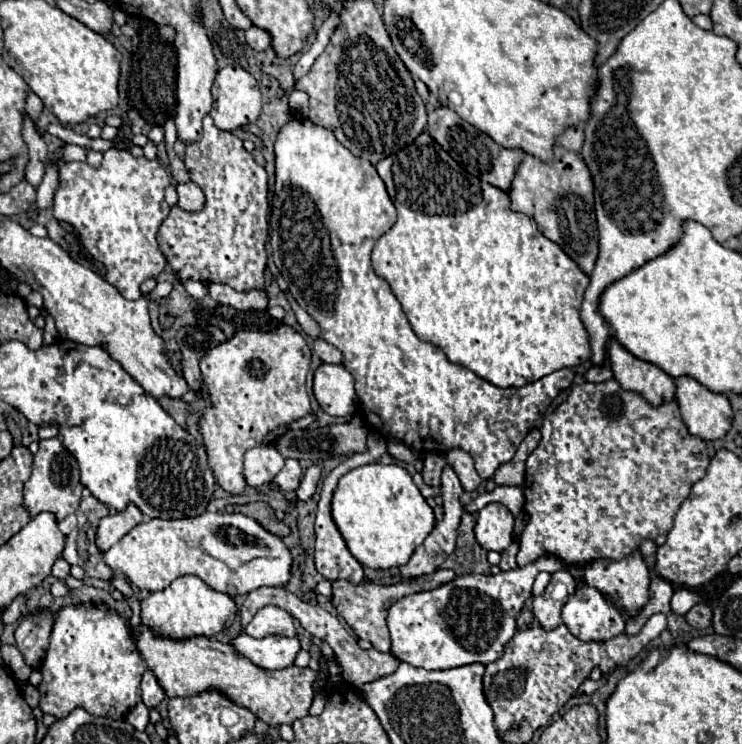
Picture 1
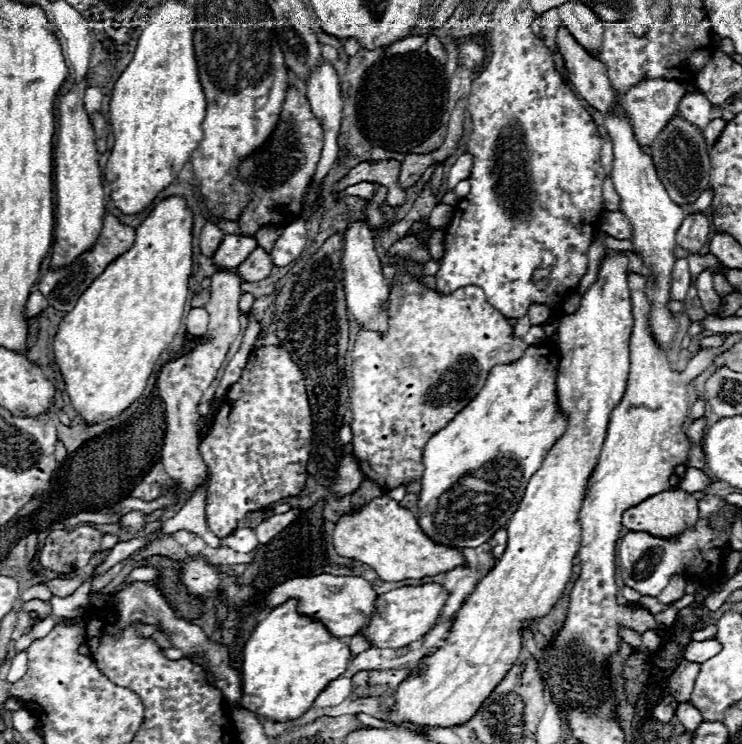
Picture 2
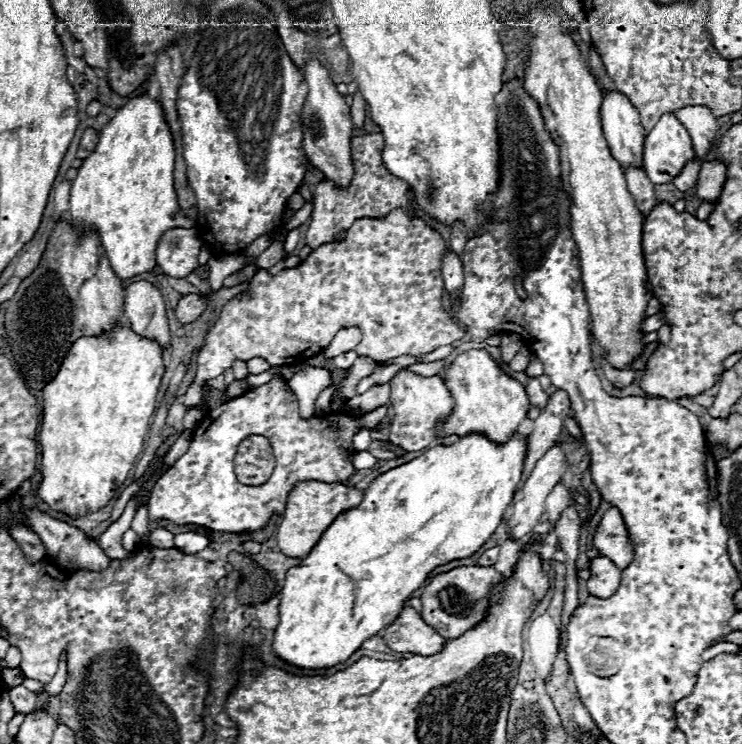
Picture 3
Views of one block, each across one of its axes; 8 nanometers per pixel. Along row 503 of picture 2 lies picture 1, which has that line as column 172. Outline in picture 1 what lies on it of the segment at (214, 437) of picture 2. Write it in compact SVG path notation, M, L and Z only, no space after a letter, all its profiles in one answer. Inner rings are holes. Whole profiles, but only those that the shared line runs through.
M210 116L204 118L204 132L198 142L186 144L184 164L191 181L196 183L206 197L206 204L200 212L184 212L178 206L170 208L168 218L162 222L158 230L158 244L168 246L160 248L168 266L174 272L174 278L180 282L196 280L196 282L216 282L228 284L236 292L264 290L264 270L268 262L266 243L268 240L268 176L262 166L258 166L248 150L244 150L242 140L232 132L224 132L216 128Z

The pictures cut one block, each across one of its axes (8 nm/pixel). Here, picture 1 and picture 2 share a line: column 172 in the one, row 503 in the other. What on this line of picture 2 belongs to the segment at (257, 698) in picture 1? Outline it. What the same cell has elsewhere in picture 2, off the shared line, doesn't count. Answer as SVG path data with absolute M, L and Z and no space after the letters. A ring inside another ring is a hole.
M674 488L646 498L624 512L622 524L634 532L678 536L698 520L698 502L692 494Z

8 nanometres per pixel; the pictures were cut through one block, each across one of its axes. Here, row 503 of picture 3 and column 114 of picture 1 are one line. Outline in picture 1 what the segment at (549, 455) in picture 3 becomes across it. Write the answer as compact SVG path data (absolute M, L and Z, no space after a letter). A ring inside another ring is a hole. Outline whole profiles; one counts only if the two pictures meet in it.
M128 506L128 510L124 512L116 512L102 518L96 530L96 546L100 548L100 552L106 552L116 542L120 542L134 526L142 522L142 518L144 516L140 514L140 510L136 510L136 506Z

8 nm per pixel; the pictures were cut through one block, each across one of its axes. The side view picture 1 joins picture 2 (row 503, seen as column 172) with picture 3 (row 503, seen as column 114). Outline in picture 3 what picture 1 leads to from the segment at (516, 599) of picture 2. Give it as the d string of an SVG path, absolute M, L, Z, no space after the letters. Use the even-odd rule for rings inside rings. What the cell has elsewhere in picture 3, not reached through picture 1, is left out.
M560 482L552 488L550 496L546 496L546 502L544 502L544 520L552 526L558 522L560 514L564 508L568 508L572 504L572 498L570 498L570 492L568 488Z

